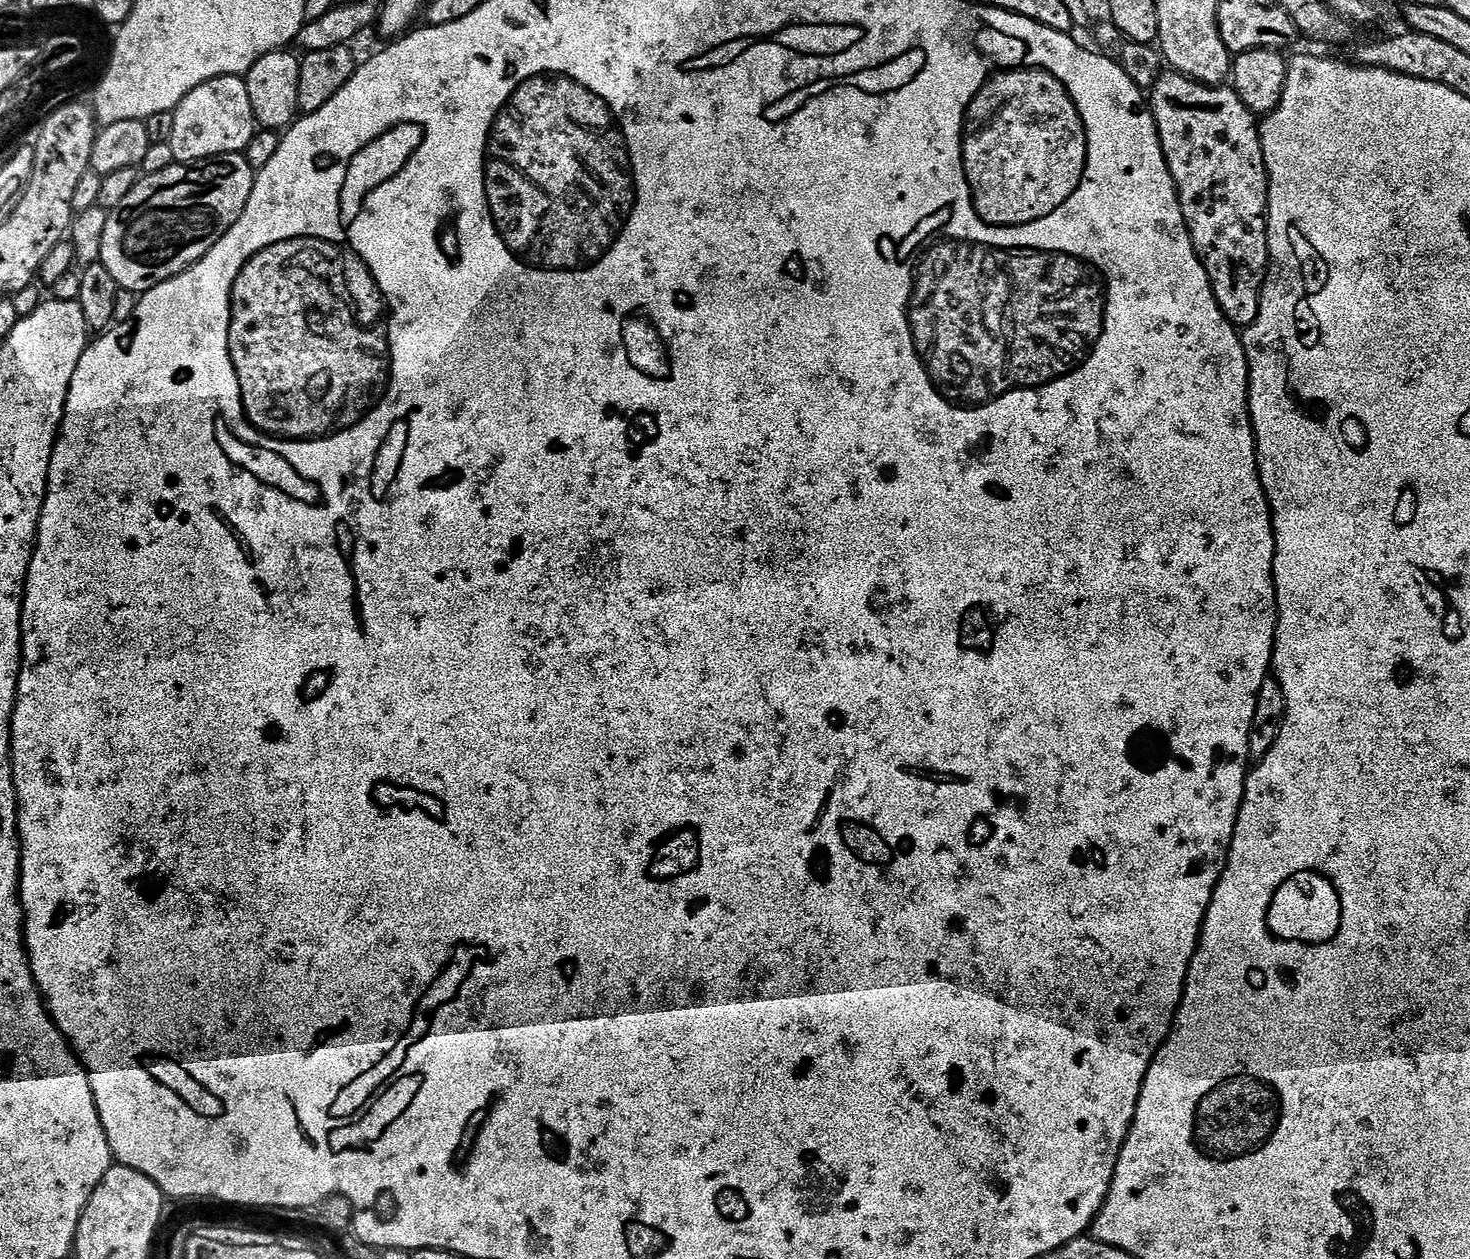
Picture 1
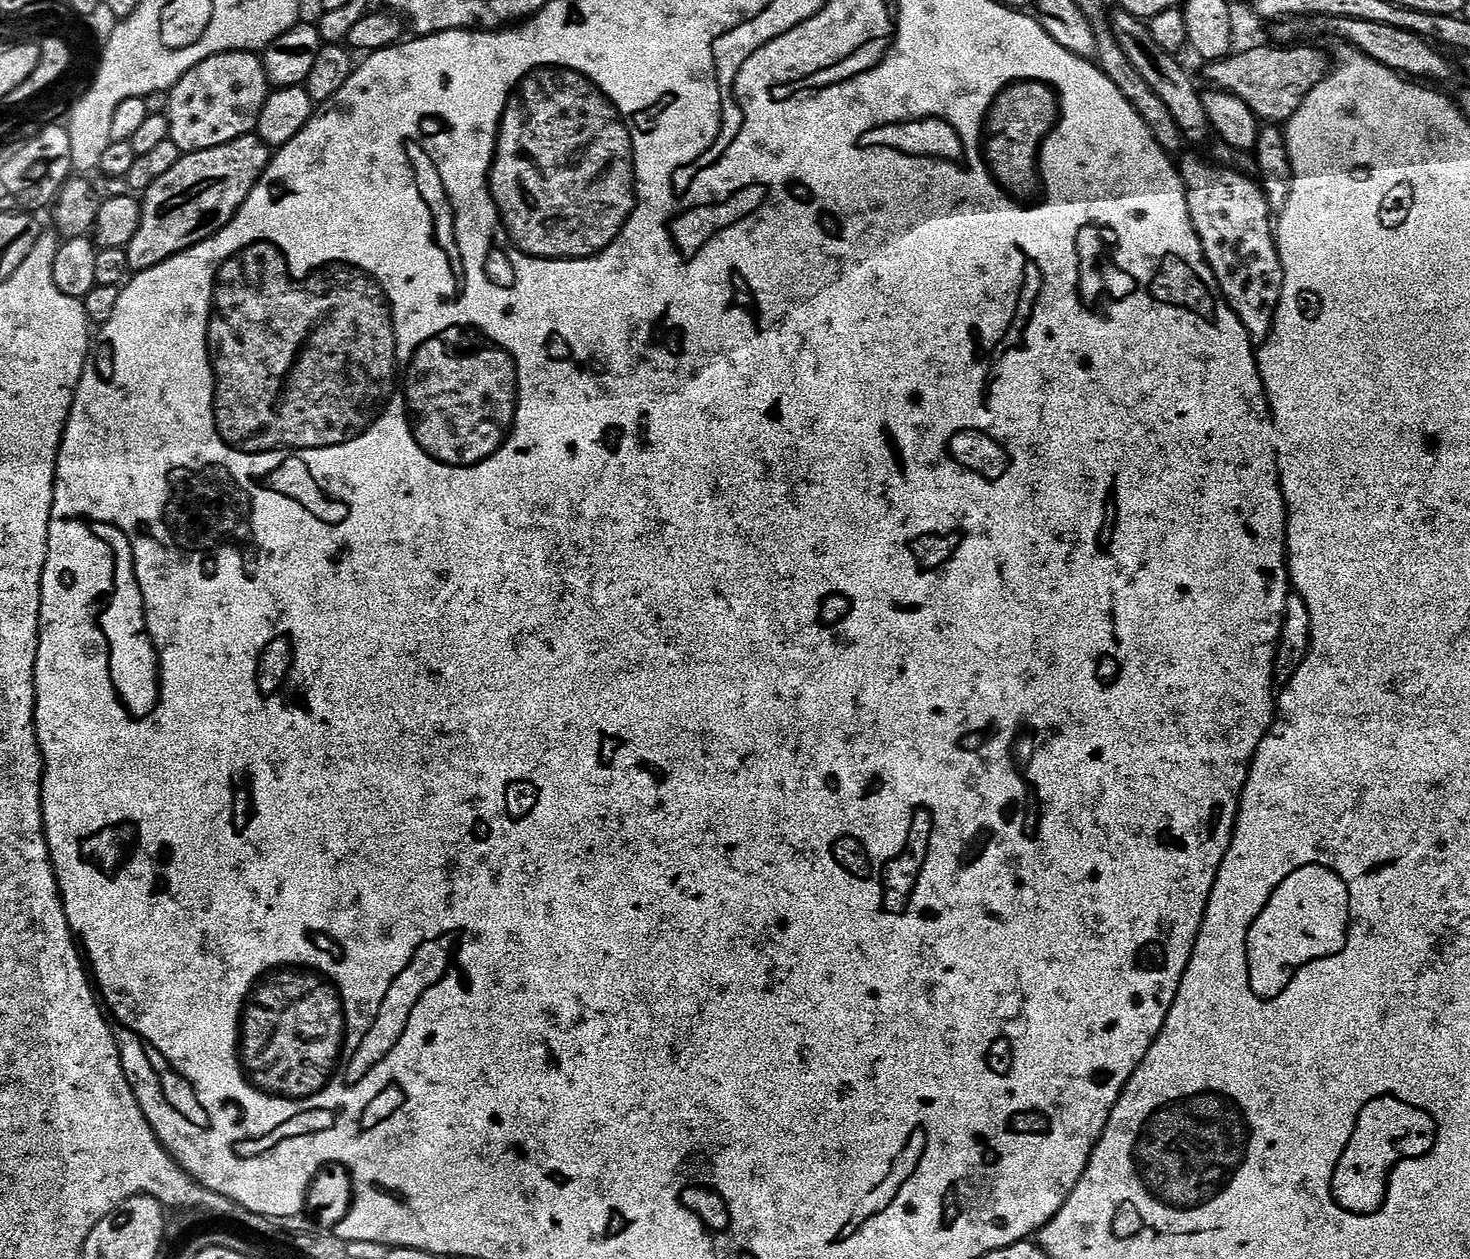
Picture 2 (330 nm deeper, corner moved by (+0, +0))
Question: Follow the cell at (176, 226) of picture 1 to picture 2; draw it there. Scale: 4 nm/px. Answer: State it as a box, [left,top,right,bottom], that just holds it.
[126,134,270,273]

